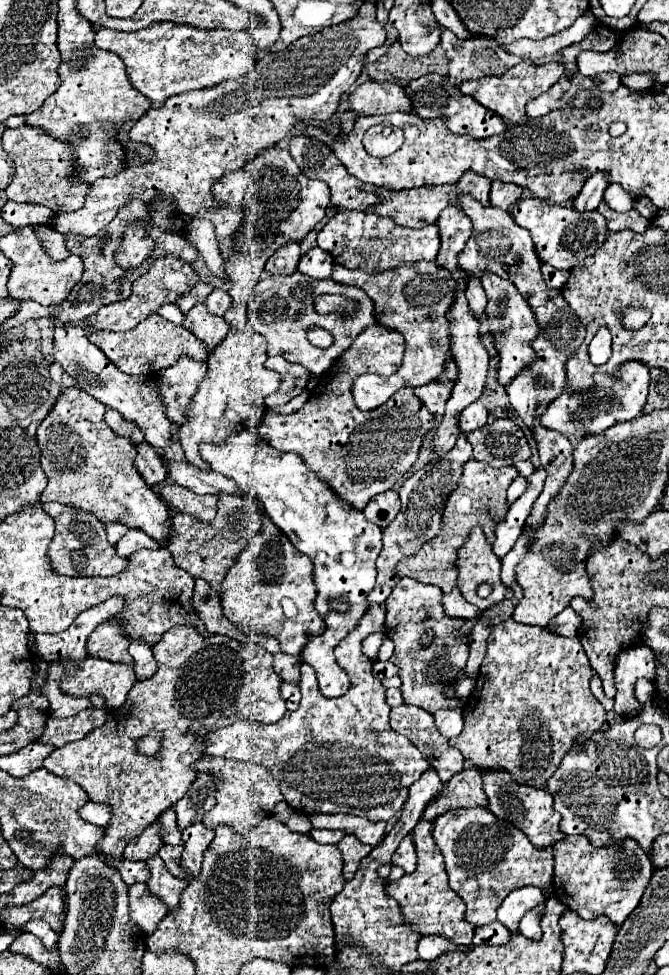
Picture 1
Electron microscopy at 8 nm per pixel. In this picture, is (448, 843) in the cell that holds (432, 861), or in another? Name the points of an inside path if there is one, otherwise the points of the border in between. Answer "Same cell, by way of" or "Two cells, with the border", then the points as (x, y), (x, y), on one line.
Two cells, with the border (433, 823), (433, 837), (436, 841), (436, 846), (438, 846), (442, 853), (450, 888), (464, 901), (466, 922), (475, 927)

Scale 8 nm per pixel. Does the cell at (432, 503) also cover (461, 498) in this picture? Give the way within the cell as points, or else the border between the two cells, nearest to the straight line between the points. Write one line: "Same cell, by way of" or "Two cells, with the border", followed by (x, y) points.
Two cells, with the border (414, 555), (428, 540), (432, 540), (432, 538), (436, 537), (436, 534), (440, 533), (444, 506), (462, 477), (464, 464), (471, 459)

